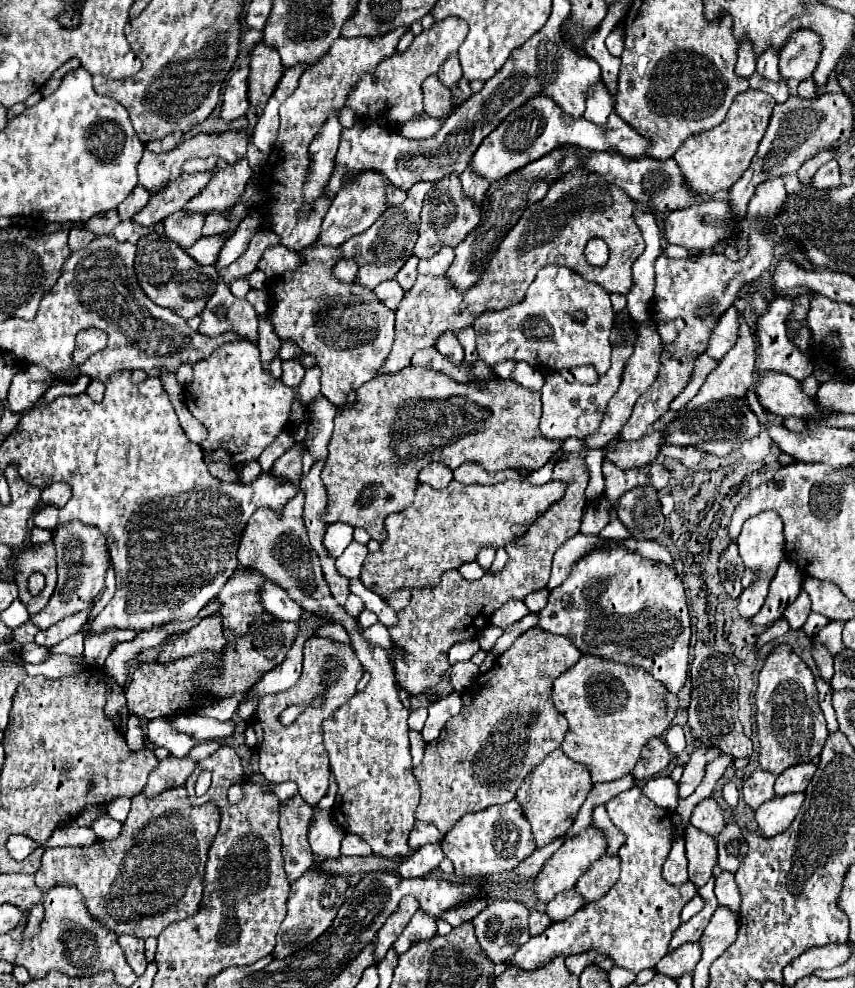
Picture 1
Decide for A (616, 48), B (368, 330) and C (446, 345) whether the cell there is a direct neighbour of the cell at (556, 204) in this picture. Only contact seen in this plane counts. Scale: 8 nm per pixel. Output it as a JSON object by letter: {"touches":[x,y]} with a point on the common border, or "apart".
{"A":"apart","B":{"touches":[393,342]},"C":{"touches":[442,334]}}

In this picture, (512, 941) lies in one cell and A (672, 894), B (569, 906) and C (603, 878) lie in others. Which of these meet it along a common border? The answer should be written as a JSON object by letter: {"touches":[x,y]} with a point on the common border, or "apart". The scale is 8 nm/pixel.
{"A":{"touches":[519,948]},"B":"apart","C":"apart"}

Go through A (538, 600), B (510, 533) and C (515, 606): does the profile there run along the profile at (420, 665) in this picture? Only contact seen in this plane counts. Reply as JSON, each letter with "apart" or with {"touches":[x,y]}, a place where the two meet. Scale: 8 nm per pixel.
{"A":{"touches":[533,592]},"B":{"touches":[542,512]},"C":{"touches":[501,606]}}

